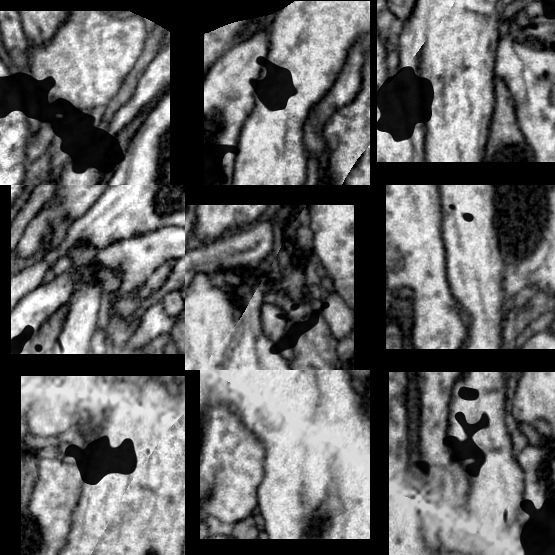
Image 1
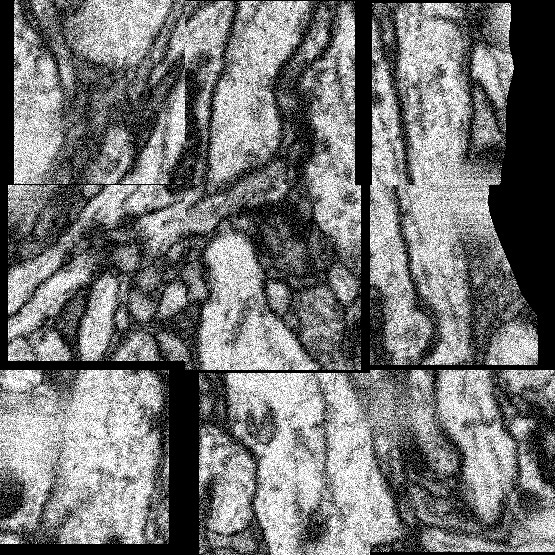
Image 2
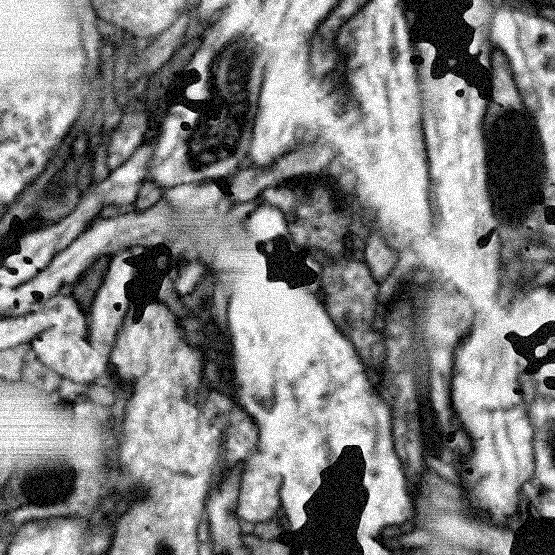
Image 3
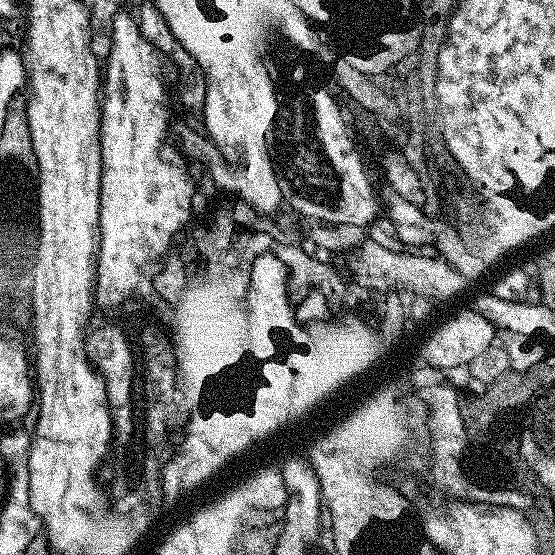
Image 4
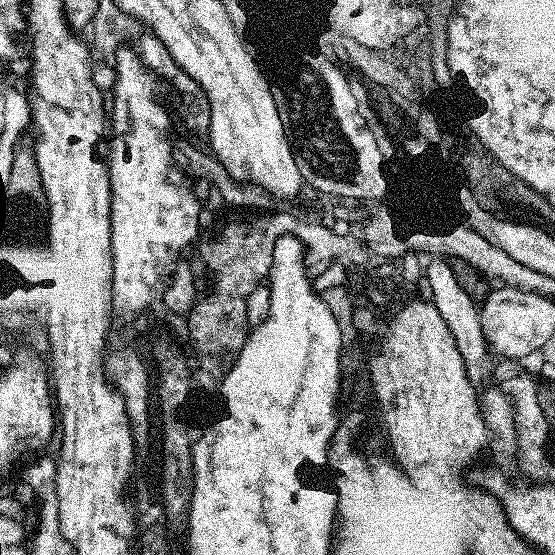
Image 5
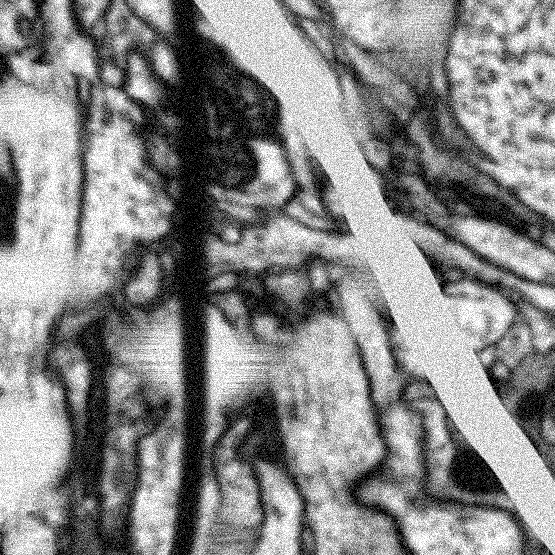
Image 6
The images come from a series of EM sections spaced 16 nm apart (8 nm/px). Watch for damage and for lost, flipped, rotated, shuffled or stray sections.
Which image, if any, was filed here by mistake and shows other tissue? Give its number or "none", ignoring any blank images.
none

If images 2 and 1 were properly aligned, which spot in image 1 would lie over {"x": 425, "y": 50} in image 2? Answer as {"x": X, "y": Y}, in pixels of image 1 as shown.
{"x": 452, "y": 42}

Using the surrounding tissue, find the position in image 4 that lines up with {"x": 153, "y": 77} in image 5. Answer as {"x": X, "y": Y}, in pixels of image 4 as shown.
{"x": 151, "y": 50}

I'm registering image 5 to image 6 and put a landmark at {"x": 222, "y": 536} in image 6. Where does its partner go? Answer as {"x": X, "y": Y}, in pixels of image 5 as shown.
{"x": 342, "y": 533}

